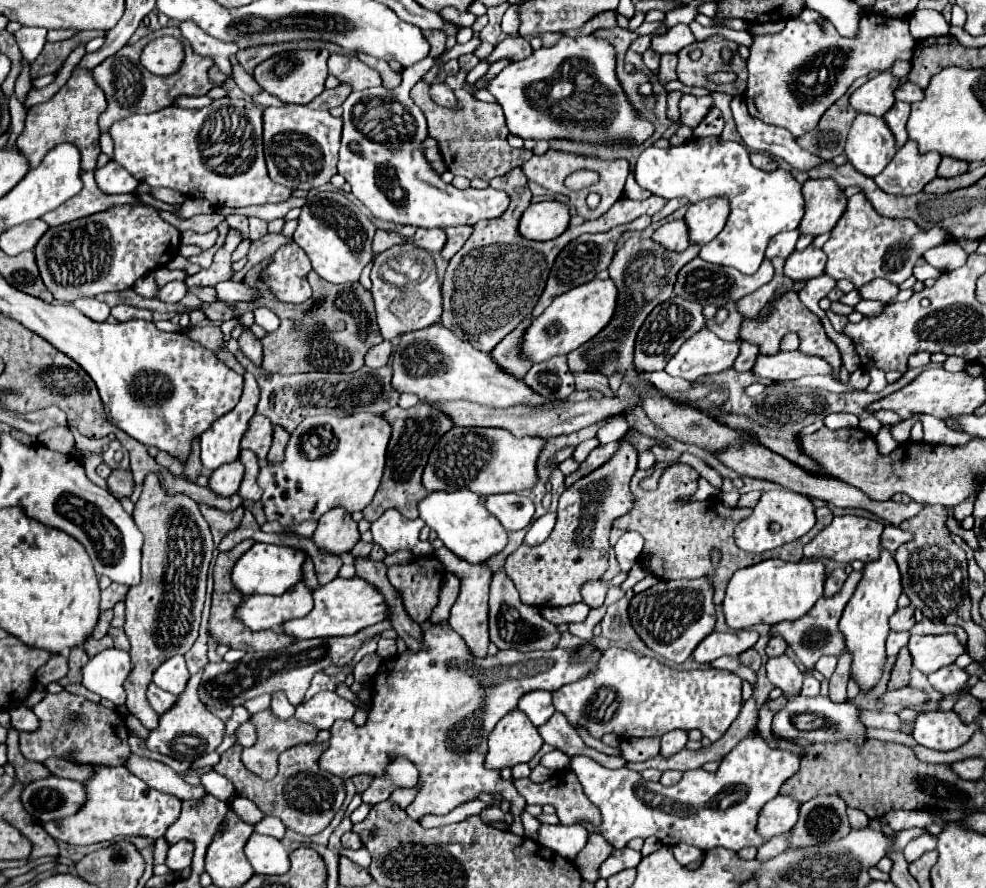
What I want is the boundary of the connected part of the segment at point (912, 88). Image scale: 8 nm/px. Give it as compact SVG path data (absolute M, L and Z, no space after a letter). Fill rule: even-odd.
M901 83L895 89L895 99L897 101L905 101L905 103L921 101L923 99L923 89L919 85L913 85L913 83Z

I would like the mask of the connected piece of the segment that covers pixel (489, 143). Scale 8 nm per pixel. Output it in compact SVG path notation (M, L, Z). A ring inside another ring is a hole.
M460 70L456 76L449 75L446 77L446 83L451 88L455 88L457 105L453 109L447 109L447 107L433 103L429 93L427 93L429 85L425 81L419 81L411 89L411 99L425 113L427 125L429 125L429 135L439 141L439 149L441 149L441 155L443 155L449 171L453 175L463 175L467 179L479 177L479 179L491 181L493 177L503 177L511 169L521 167L525 161L531 159L533 151L509 147L509 143L507 143L509 131L507 131L507 125L505 125L501 105L479 101L471 93L467 93L463 88L466 75L466 71Z

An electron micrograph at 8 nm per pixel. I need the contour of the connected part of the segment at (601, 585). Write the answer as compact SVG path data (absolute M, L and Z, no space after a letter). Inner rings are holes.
M619 573L619 575L617 575L615 579L611 579L611 581L599 579L599 581L587 581L587 583L583 583L583 587L581 587L583 603L587 603L591 609L603 605L607 591L609 591L613 585L619 585L625 577L627 577L627 573Z

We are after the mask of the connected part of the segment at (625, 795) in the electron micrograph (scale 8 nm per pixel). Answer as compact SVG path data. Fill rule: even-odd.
M759 729L751 731L741 745L735 745L735 749L723 757L715 773L691 769L671 787L645 781L641 773L627 767L607 769L591 757L571 757L571 771L577 773L585 795L601 809L603 817L597 827L589 823L581 825L589 831L599 831L615 849L625 847L635 837L657 837L659 841L667 837L671 841L695 845L703 851L713 847L733 851L743 847L761 847L765 841L755 833L757 815L763 805L777 795L783 779L787 781L797 767L799 759L785 749L769 747Z

